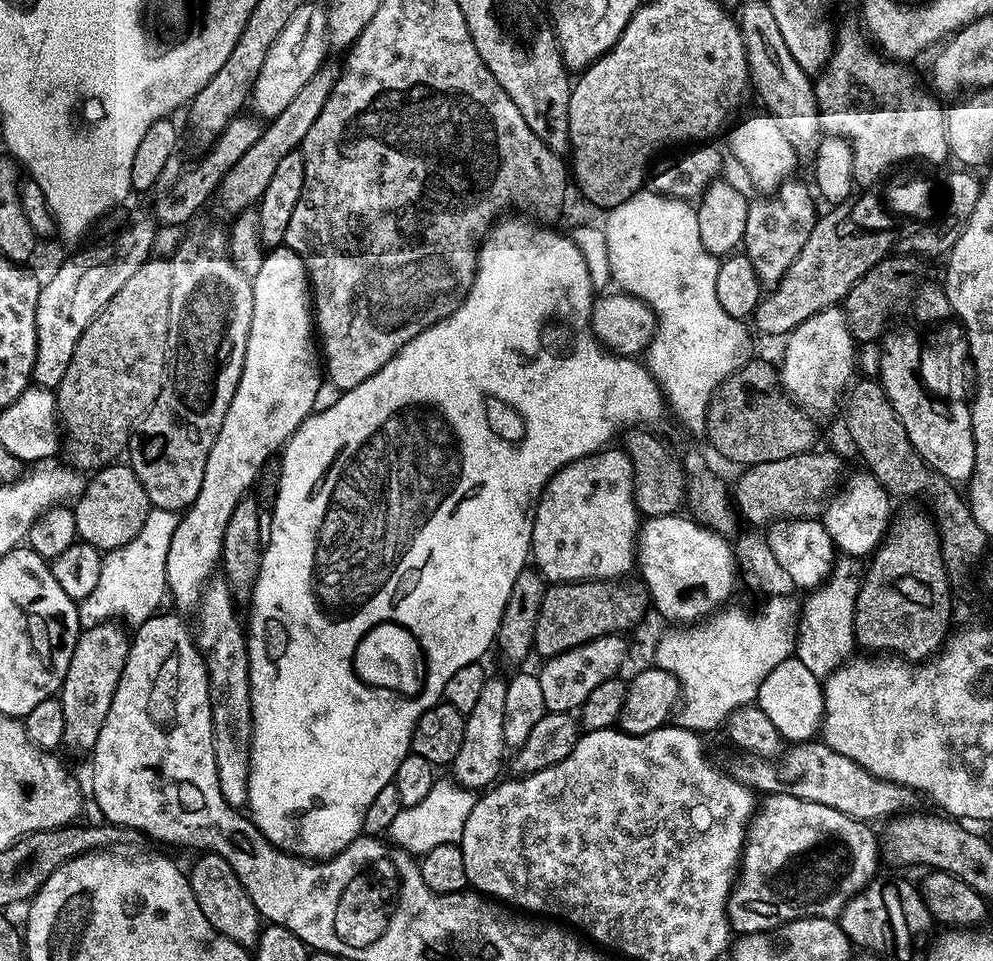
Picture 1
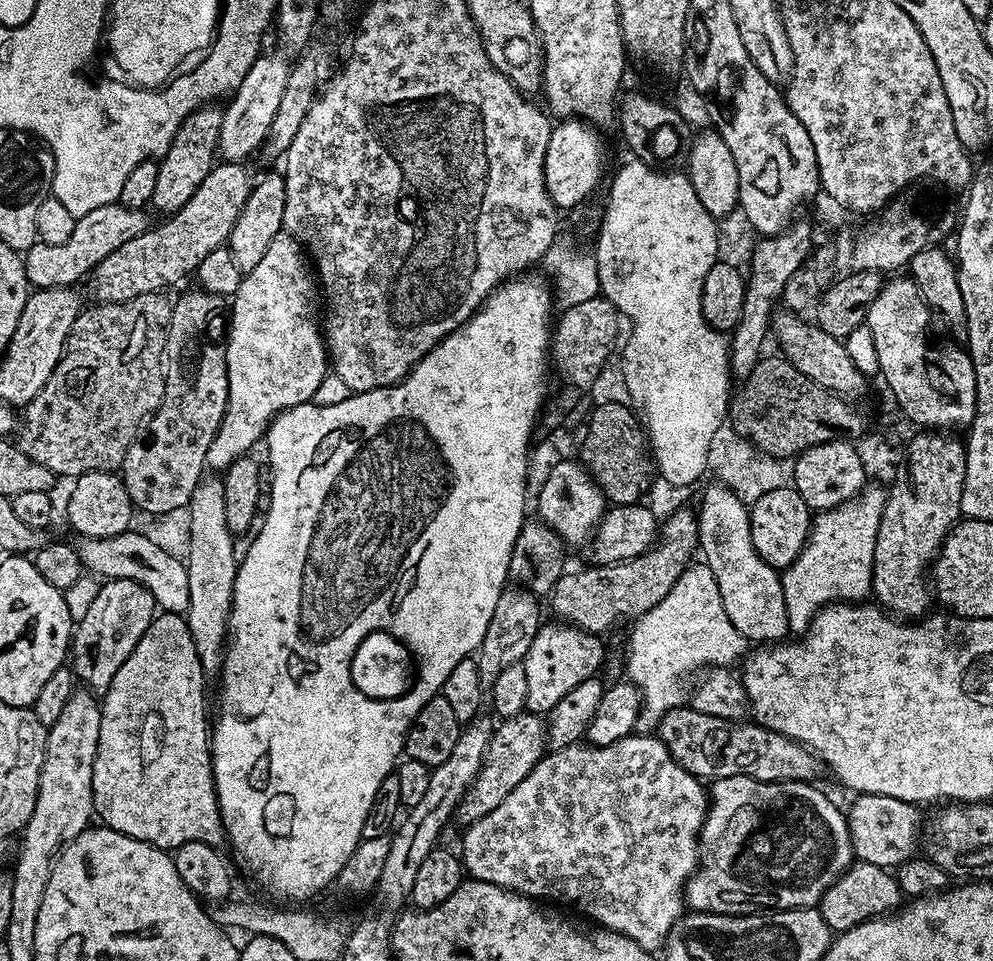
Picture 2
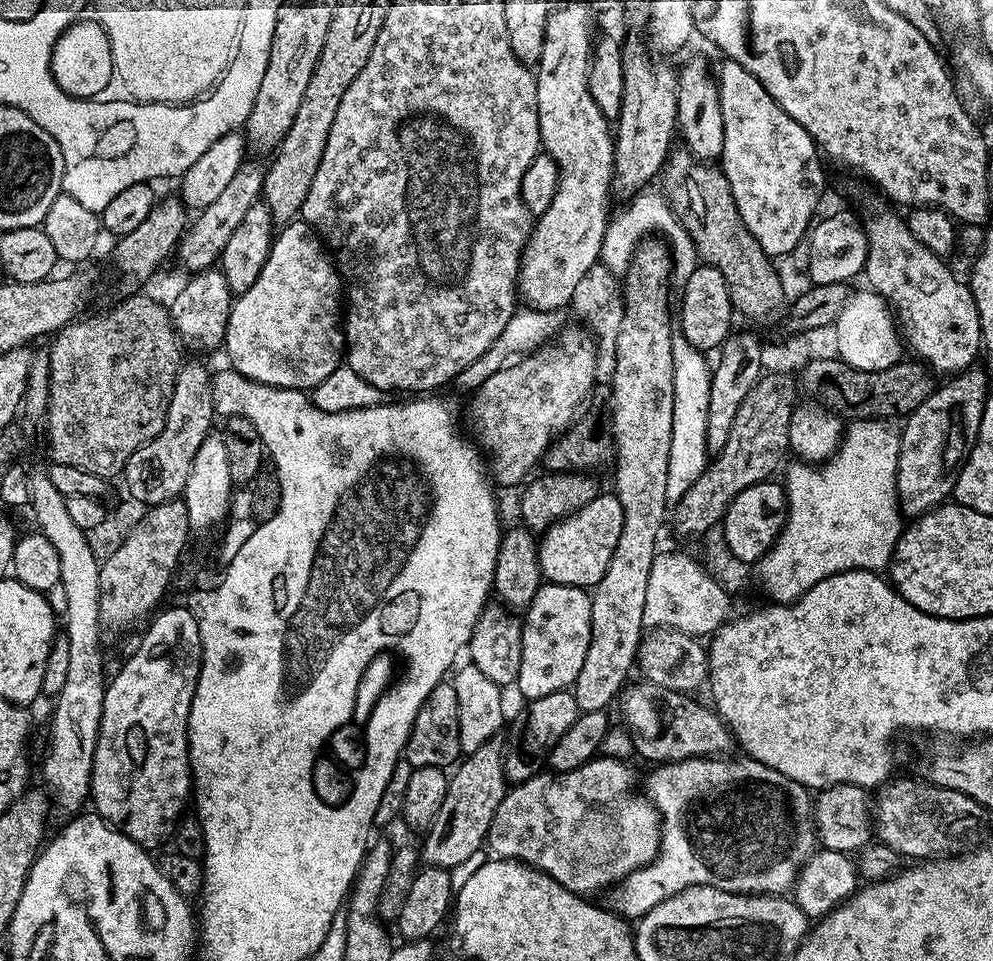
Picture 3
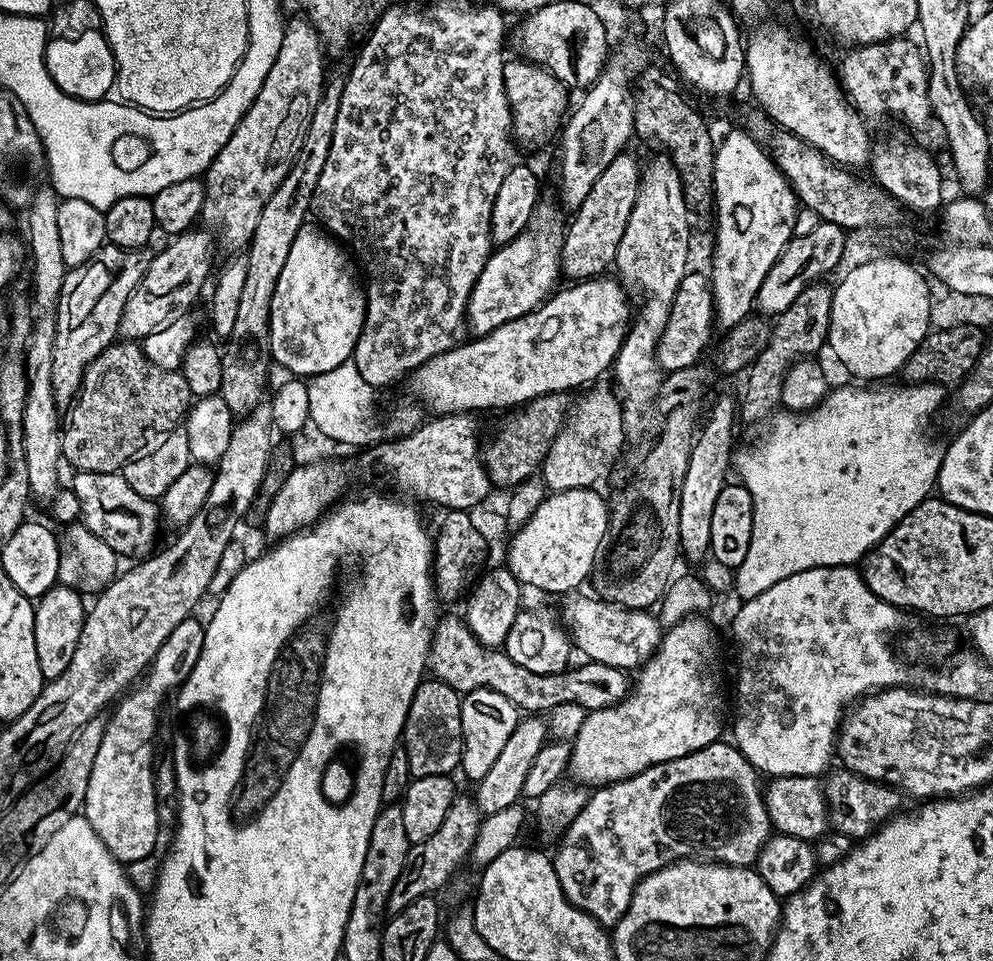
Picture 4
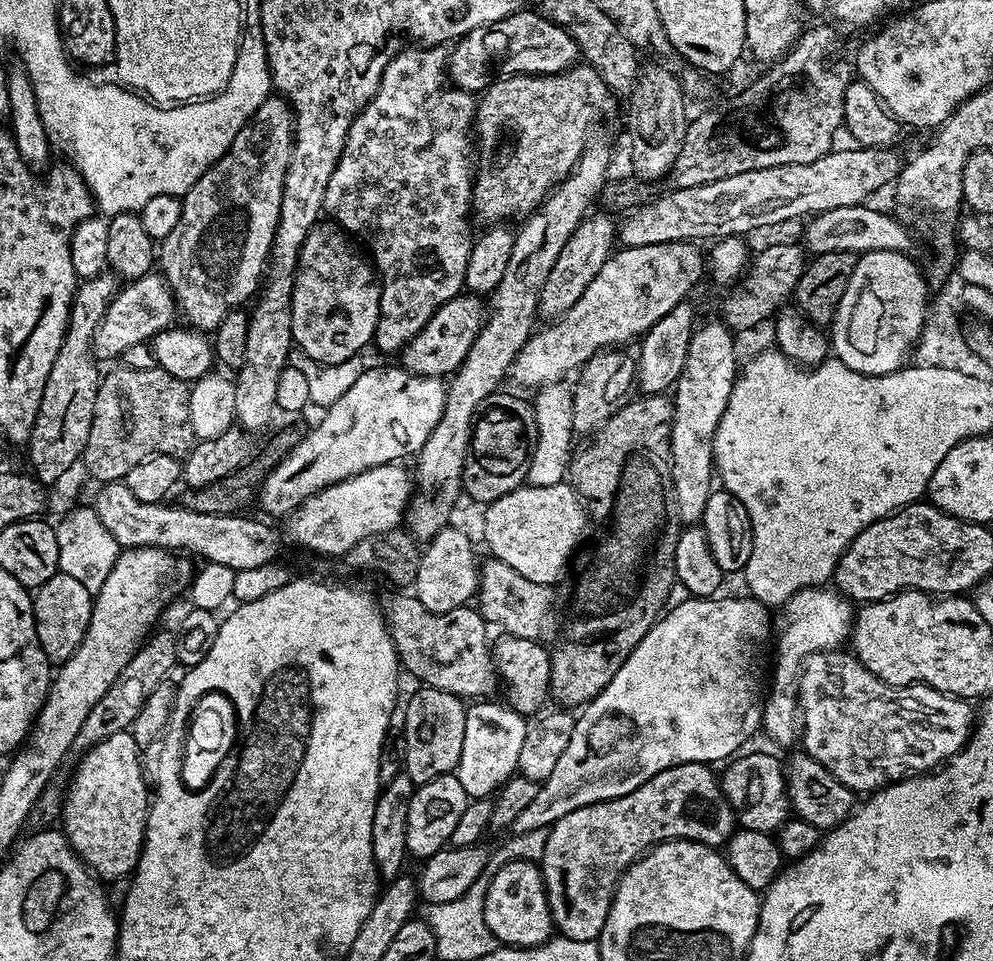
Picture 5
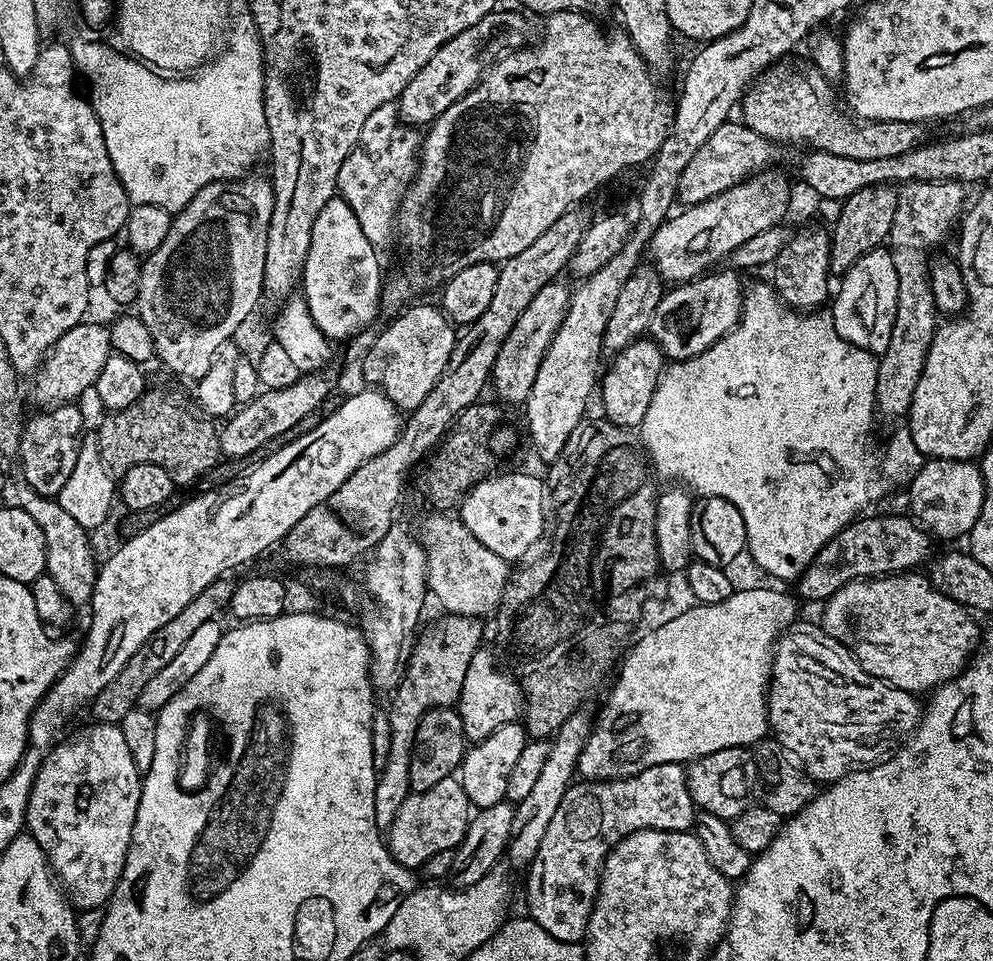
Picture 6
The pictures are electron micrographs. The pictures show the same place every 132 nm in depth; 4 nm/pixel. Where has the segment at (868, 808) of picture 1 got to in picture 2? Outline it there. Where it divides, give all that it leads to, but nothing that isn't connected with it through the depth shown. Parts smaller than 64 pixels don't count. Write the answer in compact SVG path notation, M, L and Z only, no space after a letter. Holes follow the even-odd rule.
M691 706L670 709L660 722L658 735L660 741L670 750L672 757L687 772L700 777L704 782L735 776L758 778L762 782L812 782L817 779L815 776L822 772L820 757L805 744L799 744L797 740L786 738L755 722L723 720L699 712Z

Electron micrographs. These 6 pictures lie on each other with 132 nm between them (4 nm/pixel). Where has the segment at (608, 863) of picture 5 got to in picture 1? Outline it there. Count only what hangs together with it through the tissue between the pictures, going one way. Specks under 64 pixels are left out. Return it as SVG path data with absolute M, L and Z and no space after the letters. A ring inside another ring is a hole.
M778 791L765 795L759 801L756 814L748 821L748 836L744 840L744 854L740 857L740 867L732 892L728 895L728 922L732 925L733 933L747 934L749 932L769 932L791 920L817 916L827 920L839 917L840 911L868 885L877 875L876 848L878 852L878 836L871 832L869 825L863 820L855 820L838 810L830 810L830 806L822 806L819 802L806 802L802 798L794 798L790 794Z

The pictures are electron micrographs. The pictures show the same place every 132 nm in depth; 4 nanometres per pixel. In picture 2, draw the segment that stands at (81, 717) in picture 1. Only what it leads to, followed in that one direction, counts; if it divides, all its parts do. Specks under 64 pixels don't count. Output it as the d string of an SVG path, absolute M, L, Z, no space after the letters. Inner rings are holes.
M105 579L98 594L94 594L94 602L90 602L90 610L74 624L70 667L77 681L93 693L107 692L114 674L134 654L134 646L138 646L142 634L146 634L157 615L157 604L146 586L136 581Z

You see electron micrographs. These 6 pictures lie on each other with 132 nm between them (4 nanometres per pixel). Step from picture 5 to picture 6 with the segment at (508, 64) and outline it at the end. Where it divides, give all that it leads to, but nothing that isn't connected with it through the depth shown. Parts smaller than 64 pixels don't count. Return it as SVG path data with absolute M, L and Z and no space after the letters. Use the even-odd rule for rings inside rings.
M494 10L486 14L478 22L474 22L474 26L447 40L430 58L430 62L426 62L426 66L422 66L422 70L418 70L414 78L410 78L398 101L400 119L405 124L431 124L446 110L450 110L454 102L463 98L500 57L507 56L509 52L514 52L529 43L528 24L519 16L521 13L500 11Z

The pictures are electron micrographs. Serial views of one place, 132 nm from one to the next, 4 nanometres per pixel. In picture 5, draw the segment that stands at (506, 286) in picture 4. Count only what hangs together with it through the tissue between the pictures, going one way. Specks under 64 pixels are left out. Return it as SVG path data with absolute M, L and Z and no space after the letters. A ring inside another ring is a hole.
M461 294L450 298L445 304L438 306L430 322L426 322L426 326L422 326L422 330L418 330L418 334L414 334L411 342L403 348L403 367L419 376L444 378L455 373L466 358L470 346L474 346L474 338L478 336L478 330L484 325L485 315L486 308L479 295Z

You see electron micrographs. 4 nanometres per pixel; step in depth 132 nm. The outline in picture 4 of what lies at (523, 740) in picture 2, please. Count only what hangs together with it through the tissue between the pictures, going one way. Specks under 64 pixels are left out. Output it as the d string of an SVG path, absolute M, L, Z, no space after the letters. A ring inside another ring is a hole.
M457 795L446 814L446 819L442 821L442 826L438 826L438 830L434 830L430 838L409 847L406 863L402 865L402 874L398 874L398 882L394 882L394 890L390 890L387 911L393 913L406 910L410 902L439 893L439 888L446 887L448 879L459 870L464 860L466 862L471 857L472 847L478 838L481 819L475 799L471 795Z

